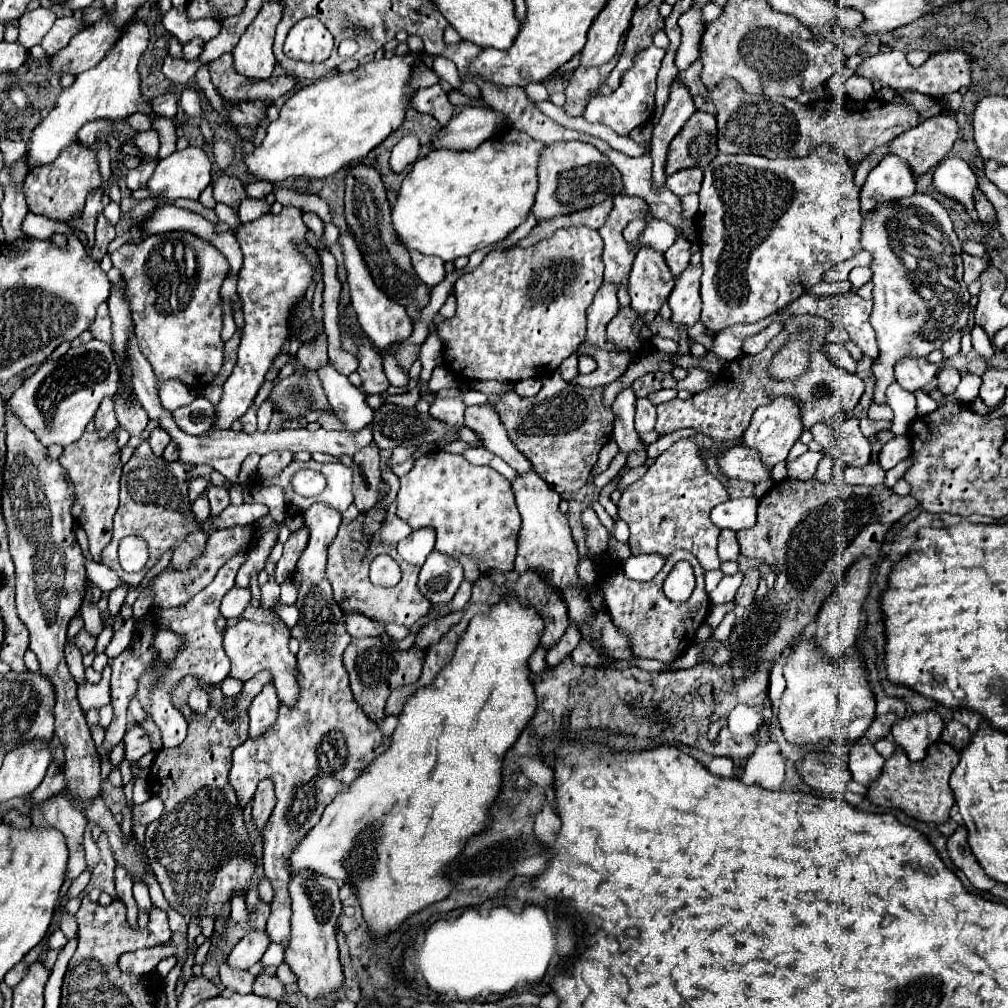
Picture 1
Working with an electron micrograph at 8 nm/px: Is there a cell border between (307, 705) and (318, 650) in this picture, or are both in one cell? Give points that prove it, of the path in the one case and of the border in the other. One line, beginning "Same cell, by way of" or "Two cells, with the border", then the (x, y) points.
Same cell, by way of (314, 688)

